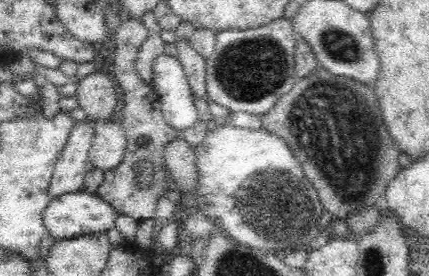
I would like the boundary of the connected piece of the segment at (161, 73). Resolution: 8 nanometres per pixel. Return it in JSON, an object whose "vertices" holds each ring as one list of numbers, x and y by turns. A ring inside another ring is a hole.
{"vertices":[[159,55,152,68,152,86,159,96,165,122,178,130,197,125,199,120,195,98,178,58]]}

